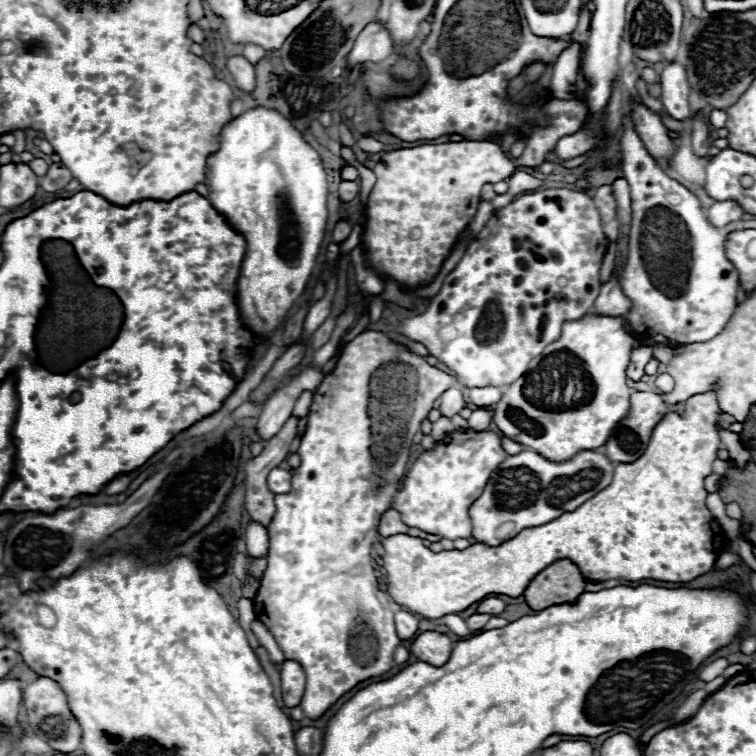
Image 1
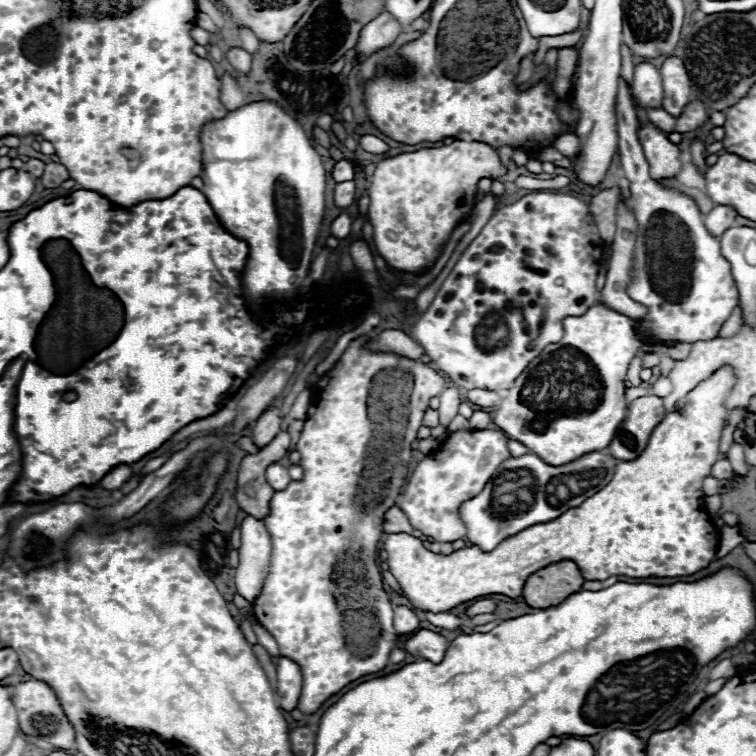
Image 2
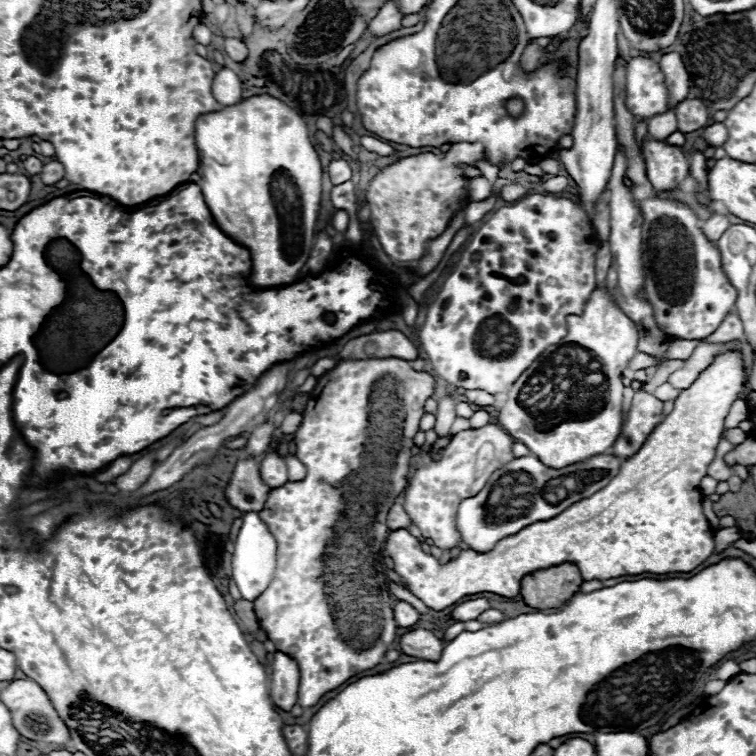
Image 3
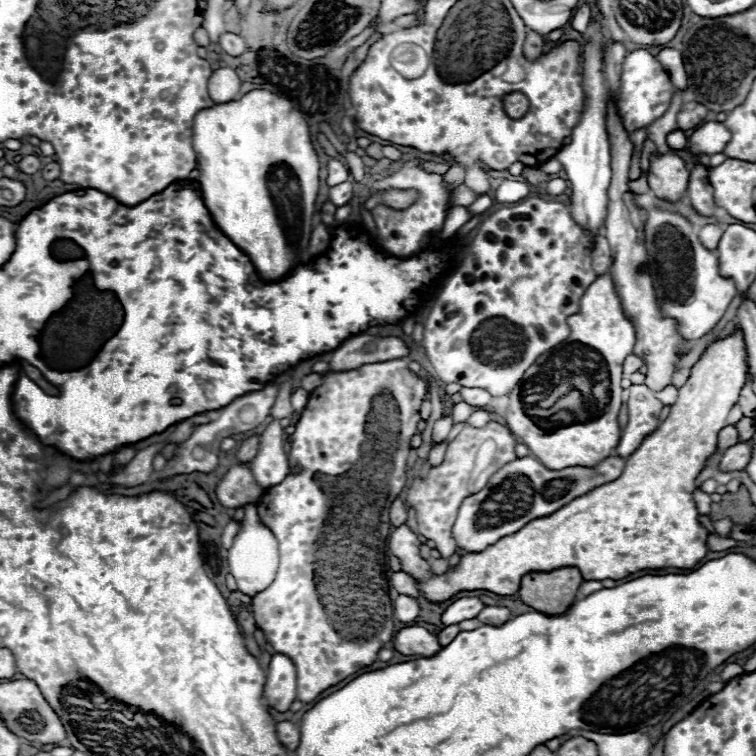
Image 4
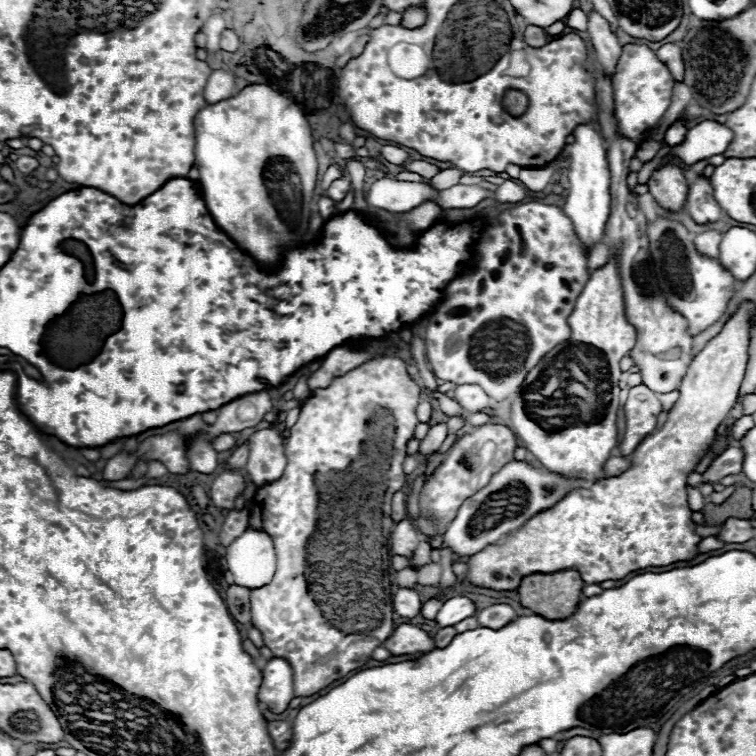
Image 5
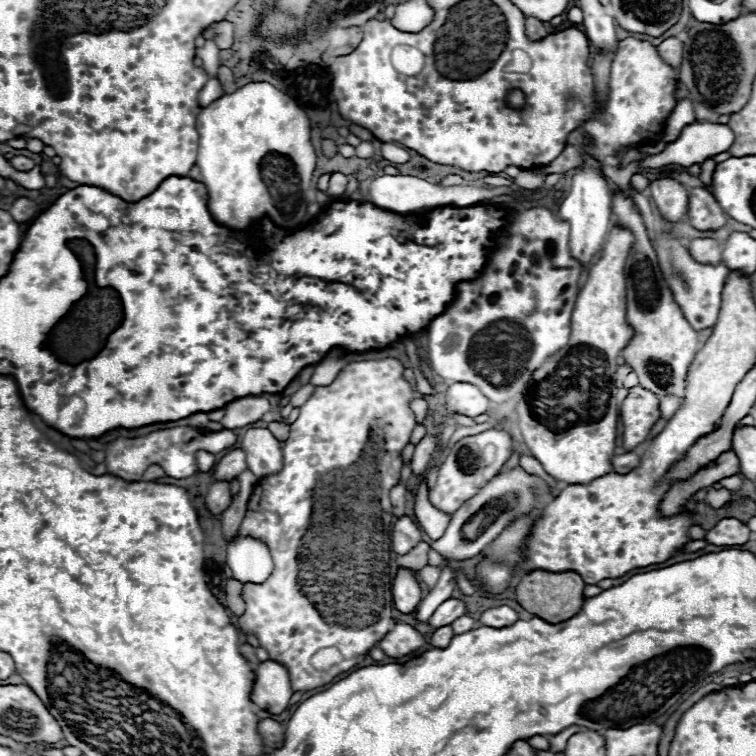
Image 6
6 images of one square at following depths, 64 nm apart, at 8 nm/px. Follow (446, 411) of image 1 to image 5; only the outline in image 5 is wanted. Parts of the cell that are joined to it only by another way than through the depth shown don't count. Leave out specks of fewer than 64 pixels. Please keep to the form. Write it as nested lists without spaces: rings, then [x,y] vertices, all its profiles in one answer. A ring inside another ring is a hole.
[[[444,422],[432,426],[432,428],[428,430],[426,438],[420,442],[420,458],[424,460],[424,458],[430,456],[432,452],[436,452],[436,450],[442,446],[442,442],[446,440],[446,436],[448,436],[448,428],[446,428]]]

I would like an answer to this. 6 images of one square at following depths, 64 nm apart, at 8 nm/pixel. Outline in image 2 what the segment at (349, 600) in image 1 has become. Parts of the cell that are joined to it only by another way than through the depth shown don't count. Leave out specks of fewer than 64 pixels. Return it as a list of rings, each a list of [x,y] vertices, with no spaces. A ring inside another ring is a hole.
[[[350,342],[350,346],[344,350],[342,358],[334,364],[330,372],[326,372],[312,388],[312,400],[308,408],[308,416],[300,434],[300,440],[296,444],[296,450],[300,452],[300,466],[304,470],[304,476],[300,480],[292,480],[290,486],[282,492],[274,492],[270,500],[270,514],[264,518],[266,528],[270,530],[272,538],[272,550],[274,550],[274,560],[280,560],[280,564],[270,564],[270,572],[266,576],[264,588],[258,594],[258,598],[252,602],[254,606],[254,616],[256,620],[274,636],[274,640],[280,644],[280,654],[294,660],[300,664],[302,674],[304,674],[304,684],[302,684],[302,694],[298,700],[298,710],[306,714],[314,714],[330,696],[340,692],[344,686],[350,682],[358,680],[364,674],[378,672],[386,668],[390,652],[396,648],[398,634],[392,624],[392,602],[388,598],[388,592],[382,586],[382,576],[380,576],[380,566],[376,560],[376,550],[380,548],[380,536],[382,536],[382,520],[384,514],[390,506],[396,504],[396,498],[406,484],[406,474],[408,474],[408,460],[412,454],[412,442],[416,440],[416,432],[422,426],[422,418],[426,410],[430,408],[430,398],[438,396],[446,388],[446,380],[440,372],[430,368],[428,364],[422,364],[420,360],[410,360],[400,354],[392,352],[372,352],[366,348],[366,342]]]

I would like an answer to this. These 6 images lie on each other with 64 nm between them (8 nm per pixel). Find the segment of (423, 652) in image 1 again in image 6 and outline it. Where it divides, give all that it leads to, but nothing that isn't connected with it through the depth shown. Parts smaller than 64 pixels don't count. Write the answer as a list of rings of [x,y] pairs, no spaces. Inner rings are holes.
[[[396,624],[394,630],[390,630],[386,638],[378,642],[378,646],[386,652],[386,656],[392,656],[392,658],[402,658],[422,648],[424,644],[426,644],[424,636],[410,624]]]

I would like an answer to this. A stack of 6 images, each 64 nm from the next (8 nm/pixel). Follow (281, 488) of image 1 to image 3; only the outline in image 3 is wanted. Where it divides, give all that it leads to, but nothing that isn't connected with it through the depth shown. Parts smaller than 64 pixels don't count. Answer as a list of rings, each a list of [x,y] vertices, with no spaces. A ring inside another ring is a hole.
[[[268,454],[268,456],[262,460],[260,476],[262,476],[262,480],[264,480],[270,488],[284,486],[284,484],[288,482],[286,462],[284,462],[278,454]]]

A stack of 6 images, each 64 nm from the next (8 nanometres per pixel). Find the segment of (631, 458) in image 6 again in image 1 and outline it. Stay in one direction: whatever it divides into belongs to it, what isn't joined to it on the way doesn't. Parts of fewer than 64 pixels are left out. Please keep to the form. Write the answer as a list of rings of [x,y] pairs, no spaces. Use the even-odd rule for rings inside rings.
[[[522,450],[520,454],[508,456],[490,476],[482,496],[470,508],[472,536],[476,542],[498,546],[524,528],[546,524],[560,514],[578,508],[612,482],[612,472],[614,464],[596,450],[582,450],[564,462],[552,462],[534,450]],[[520,464],[548,464],[548,478],[542,480],[536,472]]]

